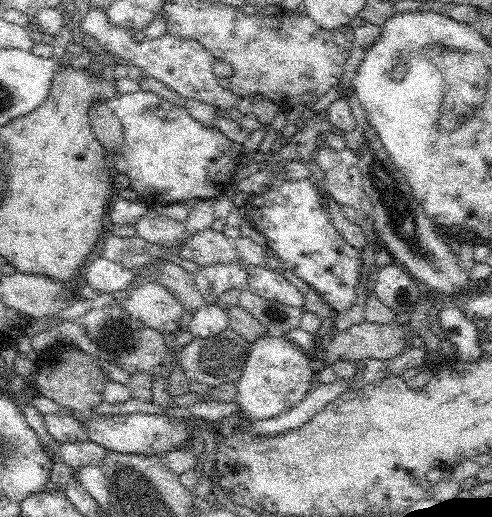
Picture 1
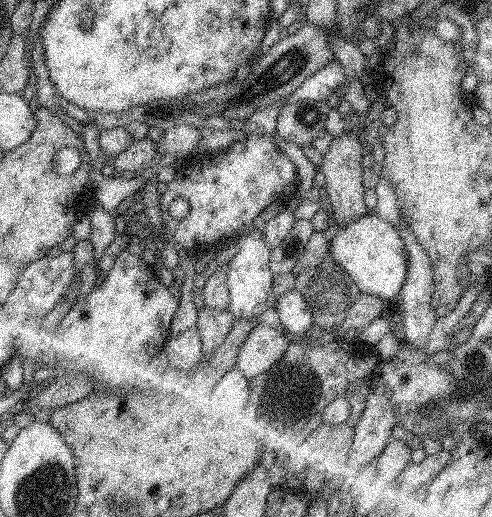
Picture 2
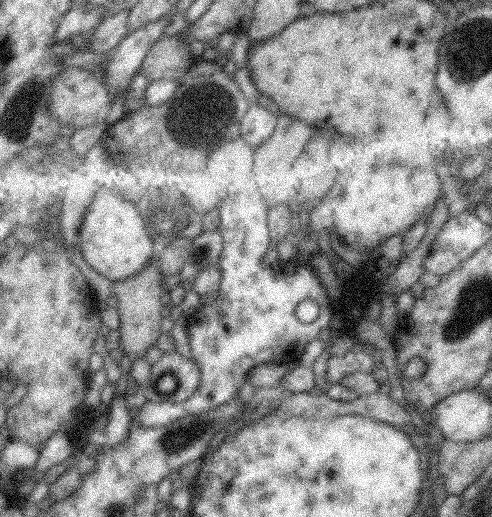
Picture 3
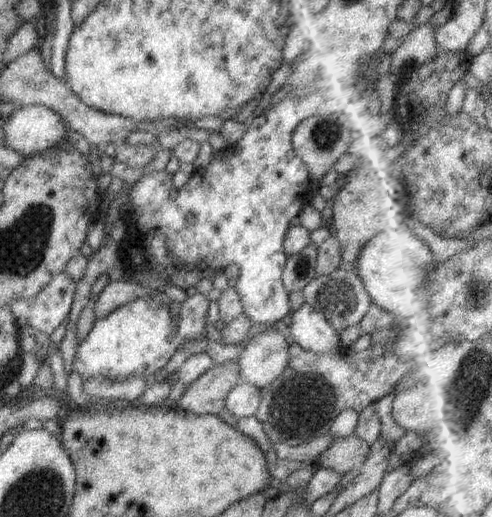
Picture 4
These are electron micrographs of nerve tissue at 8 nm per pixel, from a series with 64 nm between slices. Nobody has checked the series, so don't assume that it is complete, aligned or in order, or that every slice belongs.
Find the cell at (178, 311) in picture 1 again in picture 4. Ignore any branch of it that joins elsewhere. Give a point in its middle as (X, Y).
(264, 358)

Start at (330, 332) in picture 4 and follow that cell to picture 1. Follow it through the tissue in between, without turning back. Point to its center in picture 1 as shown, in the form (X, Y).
(210, 319)

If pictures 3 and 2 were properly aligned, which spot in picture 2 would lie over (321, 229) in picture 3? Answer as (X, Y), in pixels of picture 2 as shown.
(174, 290)

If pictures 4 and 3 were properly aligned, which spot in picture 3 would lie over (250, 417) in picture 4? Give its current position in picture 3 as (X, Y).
(253, 110)

